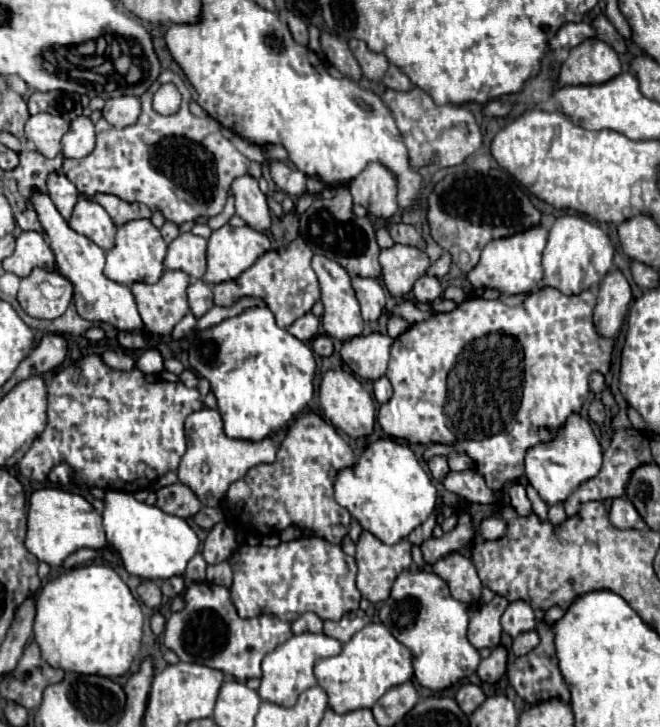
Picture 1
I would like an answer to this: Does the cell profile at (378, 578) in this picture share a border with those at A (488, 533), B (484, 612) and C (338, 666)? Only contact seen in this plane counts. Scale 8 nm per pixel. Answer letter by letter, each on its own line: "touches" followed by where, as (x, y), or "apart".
A: apart
B: apart
C: apart

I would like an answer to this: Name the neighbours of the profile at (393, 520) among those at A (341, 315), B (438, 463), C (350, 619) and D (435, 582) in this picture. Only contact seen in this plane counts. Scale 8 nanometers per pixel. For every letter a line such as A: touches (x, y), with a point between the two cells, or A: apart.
A: apart
B: touches (428, 473)
C: apart
D: apart

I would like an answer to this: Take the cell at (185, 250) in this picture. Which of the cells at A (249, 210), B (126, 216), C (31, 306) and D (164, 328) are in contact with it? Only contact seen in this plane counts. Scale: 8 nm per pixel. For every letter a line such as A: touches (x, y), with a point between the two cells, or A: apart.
A: apart
B: apart
C: apart
D: touches (180, 271)

